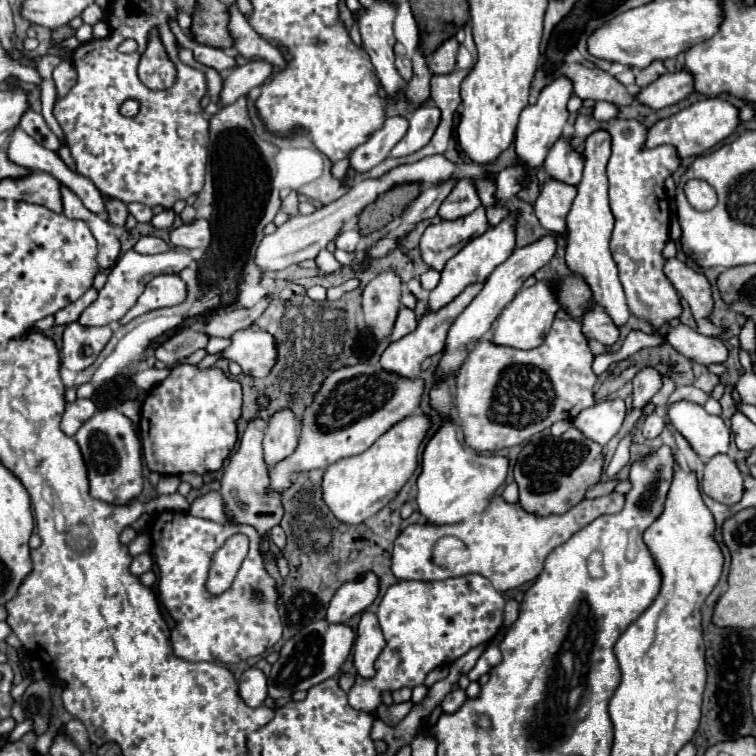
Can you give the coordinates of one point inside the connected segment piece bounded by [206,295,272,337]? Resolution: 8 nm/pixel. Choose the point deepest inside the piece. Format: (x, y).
(223, 324)

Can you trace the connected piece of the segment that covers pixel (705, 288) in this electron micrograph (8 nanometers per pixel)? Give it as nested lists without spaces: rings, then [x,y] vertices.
[[[668,259],[664,265],[664,273],[676,293],[690,305],[694,319],[698,321],[698,333],[717,338],[726,329],[710,323],[710,311],[713,310],[712,290],[708,279],[694,269],[686,267],[678,259]]]

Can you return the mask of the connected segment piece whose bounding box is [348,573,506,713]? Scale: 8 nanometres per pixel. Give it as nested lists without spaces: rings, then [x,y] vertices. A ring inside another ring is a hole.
[[[476,573],[444,581],[398,581],[388,587],[378,607],[378,621],[386,647],[374,663],[374,677],[364,679],[356,675],[348,691],[350,705],[358,711],[374,713],[382,703],[384,691],[392,693],[402,687],[414,689],[422,685],[432,669],[454,663],[472,647],[494,637],[504,623],[504,605],[504,597],[492,583]]]

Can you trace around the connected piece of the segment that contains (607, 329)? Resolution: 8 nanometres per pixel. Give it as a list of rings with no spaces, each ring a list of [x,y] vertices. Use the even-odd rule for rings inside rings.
[[[598,307],[588,309],[582,315],[580,323],[582,323],[582,333],[584,333],[586,339],[596,339],[596,341],[600,341],[604,345],[614,345],[618,341],[618,335],[620,335],[618,327]]]

